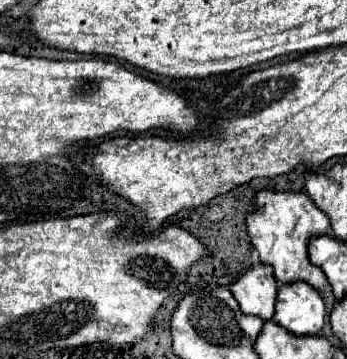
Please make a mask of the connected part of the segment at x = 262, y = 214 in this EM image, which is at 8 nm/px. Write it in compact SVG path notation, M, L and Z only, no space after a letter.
M258 192L254 200L254 212L246 218L246 228L252 240L252 246L260 254L260 262L274 268L278 286L306 282L314 290L322 292L328 284L324 272L310 264L308 260L308 242L312 236L322 236L330 232L330 222L322 210L304 192Z

